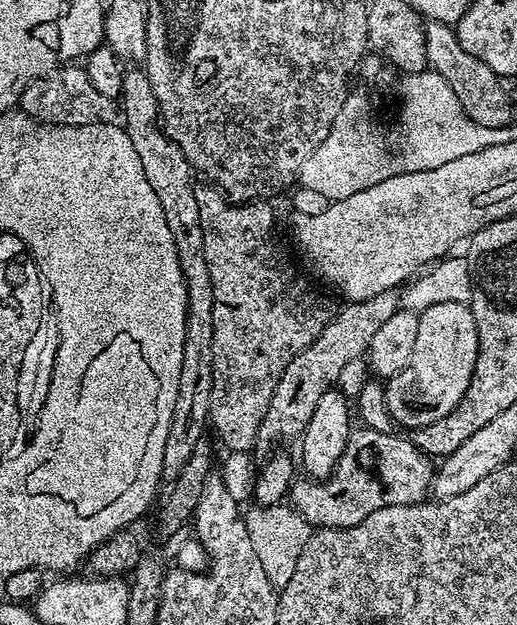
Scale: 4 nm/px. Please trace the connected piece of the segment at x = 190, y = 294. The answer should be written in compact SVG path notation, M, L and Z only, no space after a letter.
M143 68L124 69L118 104L122 128L130 143L134 143L142 171L146 171L146 183L150 183L154 195L158 195L162 215L166 215L166 227L170 227L170 239L174 239L174 251L178 251L178 263L186 283L186 343L182 343L182 375L178 375L174 415L166 431L166 451L160 457L163 480L174 483L180 478L182 467L190 463L194 447L205 440L204 429L206 433L210 425L210 387L214 387L214 287L210 287L210 267L206 267L202 247L202 223L198 219L198 203L194 200L194 173L182 151L164 133L158 99L154 99L154 87L150 87L150 79Z

